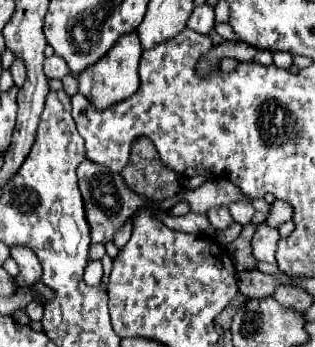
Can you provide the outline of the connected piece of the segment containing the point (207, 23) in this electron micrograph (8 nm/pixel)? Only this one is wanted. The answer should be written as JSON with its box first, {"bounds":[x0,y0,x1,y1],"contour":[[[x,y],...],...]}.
{"bounds":[187,4,215,34],"contour":[[[209,4],[197,6],[187,22],[187,28],[199,32],[199,34],[209,34],[215,26],[215,16],[213,16],[213,8]]]}

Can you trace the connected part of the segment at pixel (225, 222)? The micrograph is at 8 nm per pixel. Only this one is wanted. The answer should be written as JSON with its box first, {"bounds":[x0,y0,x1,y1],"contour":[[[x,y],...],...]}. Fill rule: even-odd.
{"bounds":[207,206,233,230],"contour":[[[227,206],[209,208],[209,210],[207,210],[207,218],[209,218],[209,222],[211,222],[217,230],[225,230],[225,228],[233,222],[233,218],[231,218],[231,214],[229,214]]]}

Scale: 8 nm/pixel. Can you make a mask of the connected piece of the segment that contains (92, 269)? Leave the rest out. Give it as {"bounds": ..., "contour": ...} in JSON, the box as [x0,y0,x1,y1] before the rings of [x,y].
{"bounds":[85,262,103,286],"contour":[[[89,262],[89,266],[87,266],[87,270],[85,270],[85,282],[87,284],[93,284],[93,286],[97,286],[97,284],[101,284],[101,276],[103,276],[103,268],[101,268],[101,262]]]}

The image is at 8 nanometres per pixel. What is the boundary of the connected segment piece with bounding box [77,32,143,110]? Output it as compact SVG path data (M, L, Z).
M135 32L121 36L121 40L109 50L109 54L105 54L97 64L93 64L93 68L87 68L85 72L81 72L81 76L77 76L79 80L79 92L99 110L109 108L129 96L133 96L139 88L139 58L141 58L141 44Z

